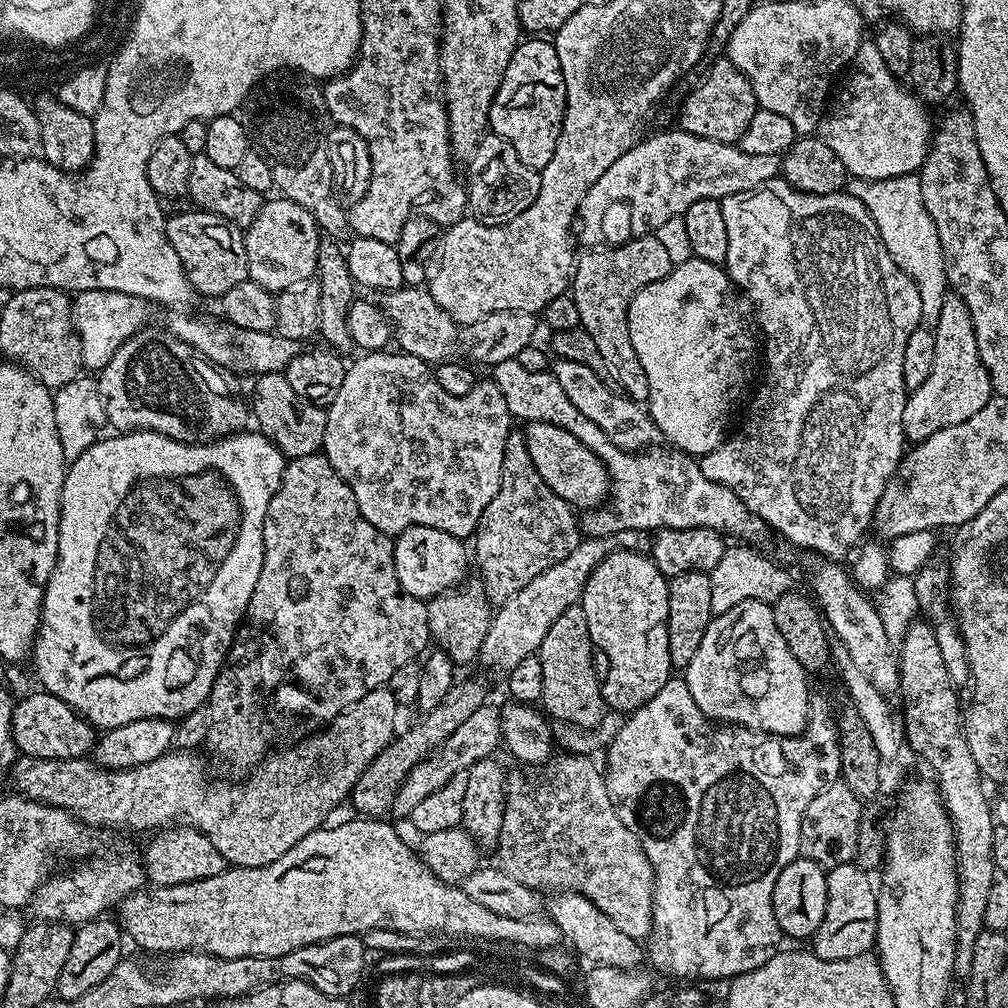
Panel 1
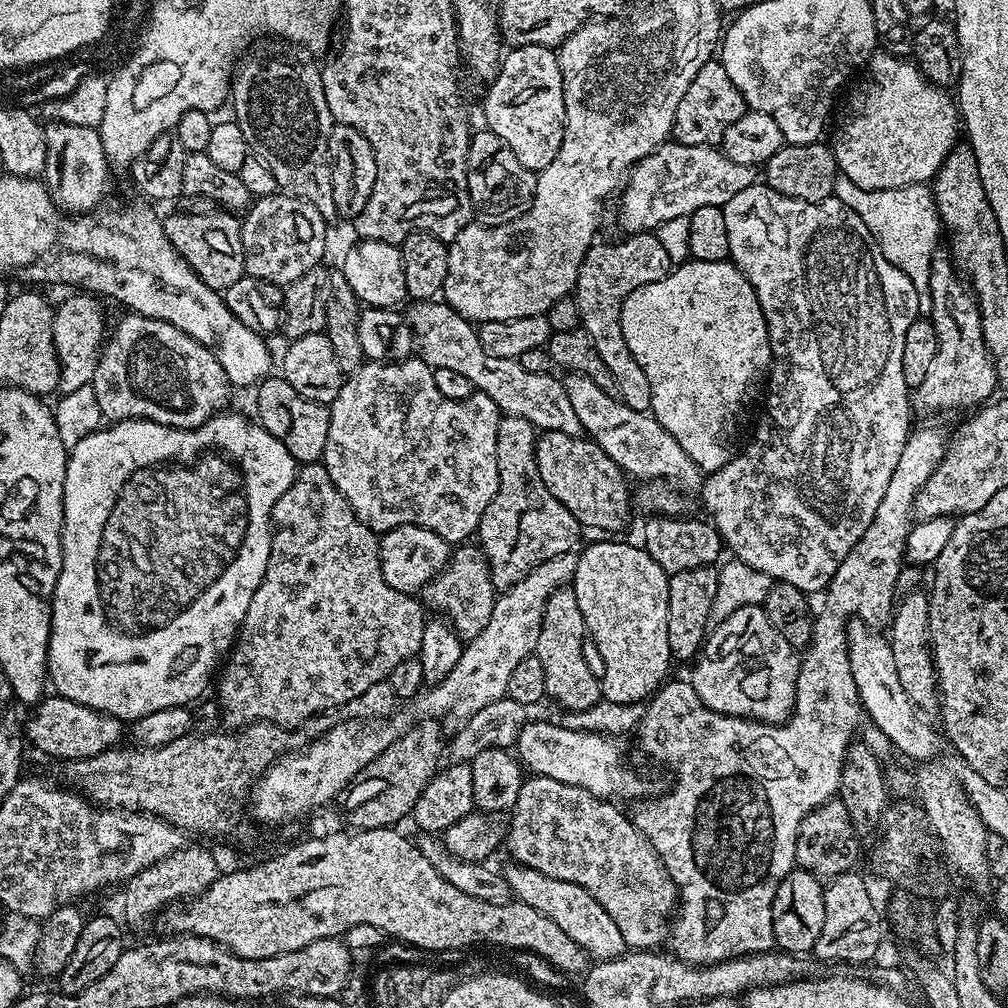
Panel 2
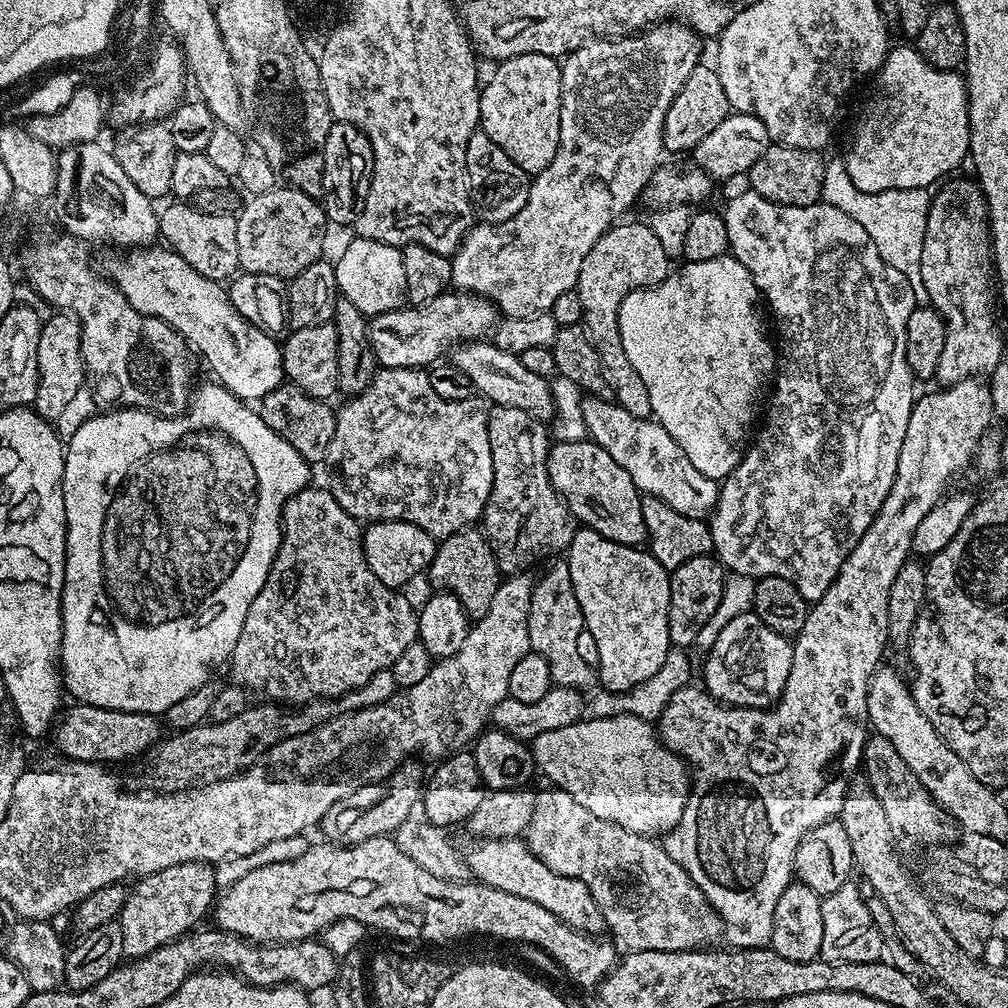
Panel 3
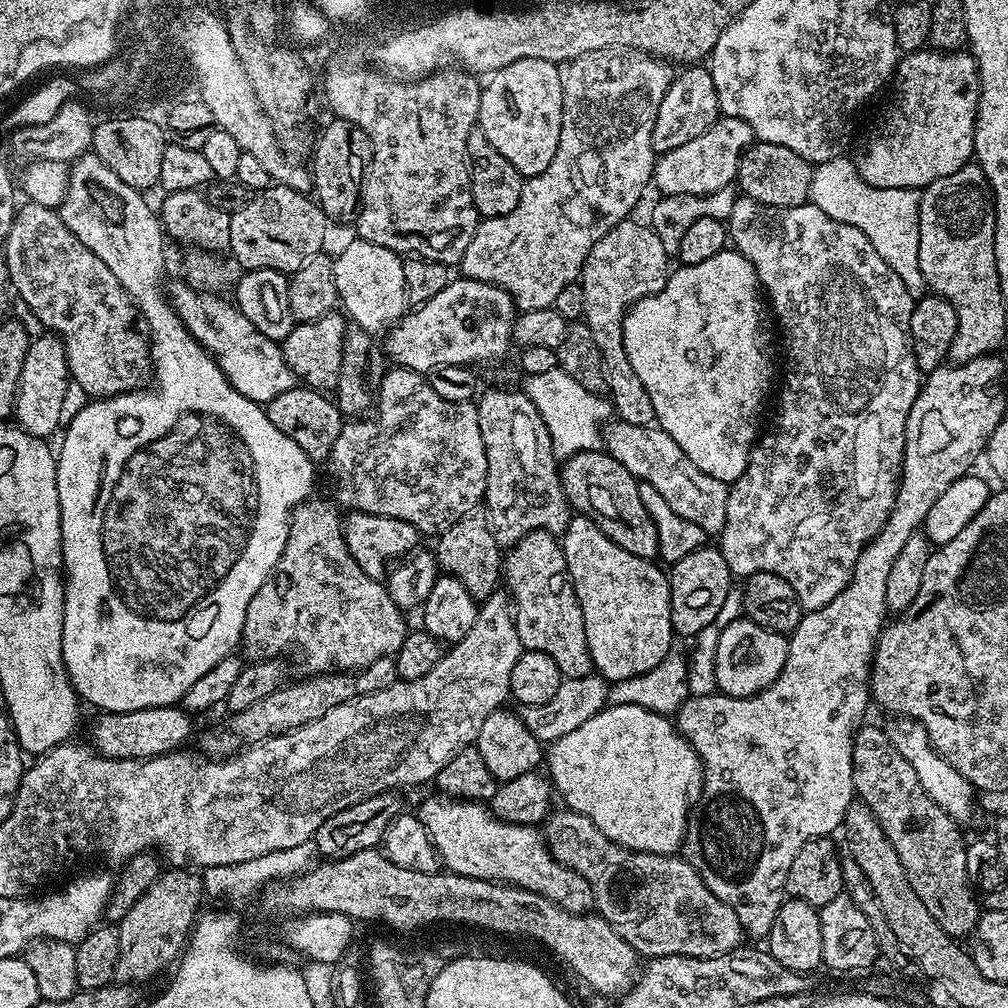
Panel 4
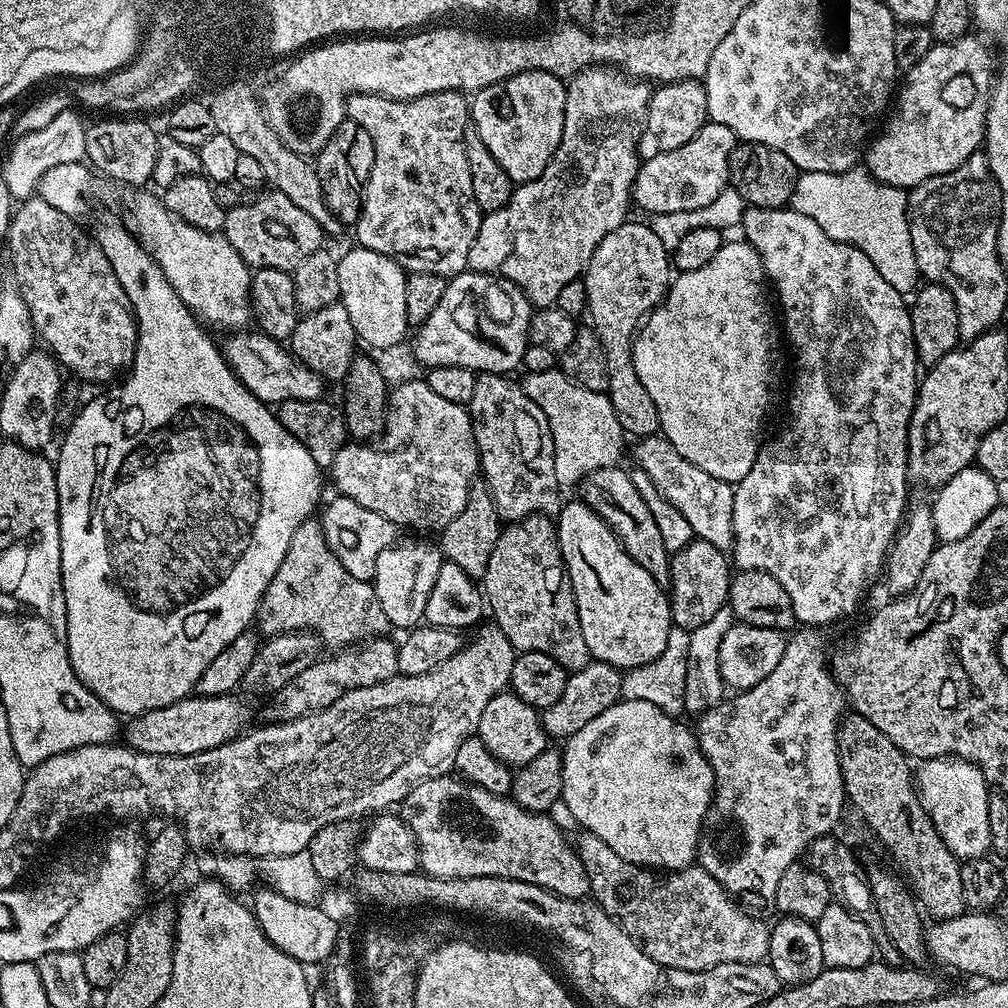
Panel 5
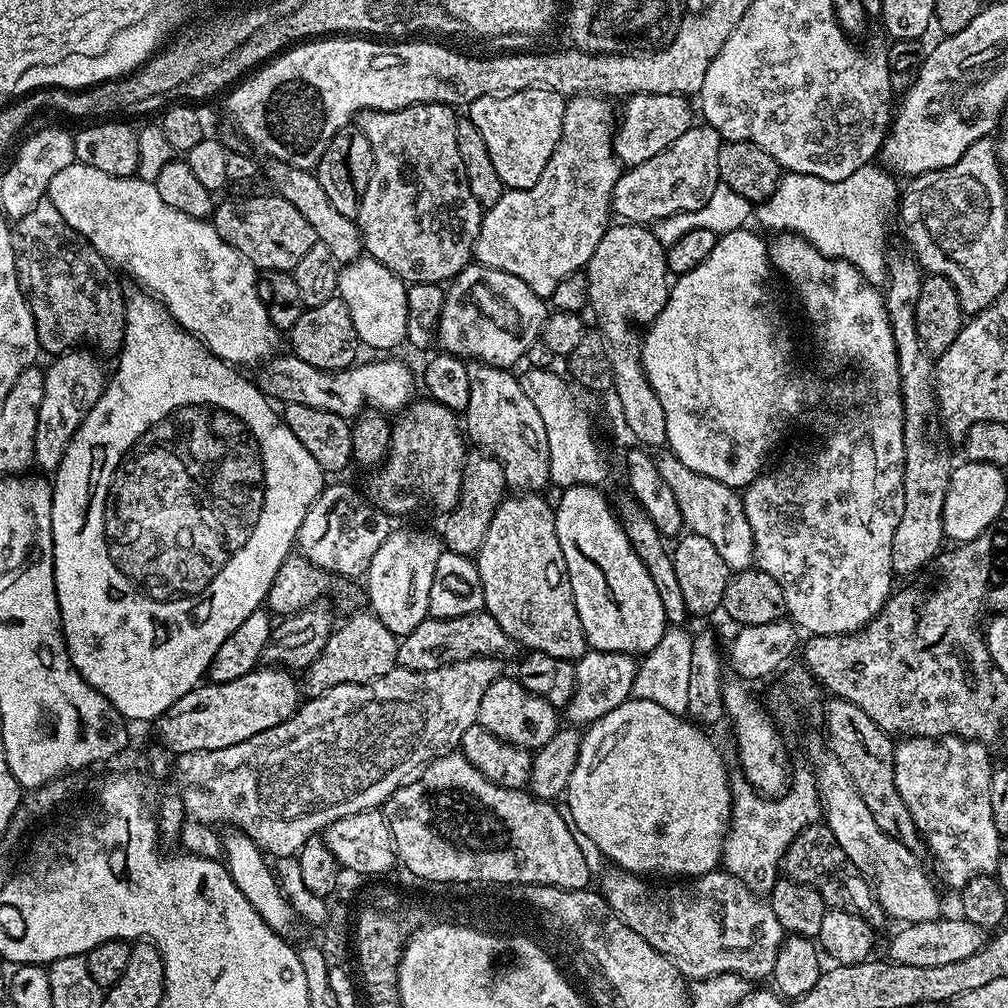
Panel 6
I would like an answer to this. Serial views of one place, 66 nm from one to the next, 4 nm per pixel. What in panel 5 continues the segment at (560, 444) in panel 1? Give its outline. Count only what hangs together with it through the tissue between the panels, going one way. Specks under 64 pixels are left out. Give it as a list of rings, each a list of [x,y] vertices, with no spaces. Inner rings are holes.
[[[613,466],[594,470],[579,485],[579,495],[585,504],[604,519],[606,526],[610,526],[610,530],[620,539],[621,546],[628,551],[630,558],[634,558],[638,566],[647,570],[654,582],[661,586],[671,585],[672,562],[665,544],[662,543],[662,533],[654,523],[654,514],[650,514],[646,502],[642,502],[642,494],[638,494],[631,475],[622,469],[623,467]]]

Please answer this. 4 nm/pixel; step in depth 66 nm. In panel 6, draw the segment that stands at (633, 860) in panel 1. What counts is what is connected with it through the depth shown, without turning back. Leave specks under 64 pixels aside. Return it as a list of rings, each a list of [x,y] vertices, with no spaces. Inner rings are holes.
[[[609,867],[609,872],[603,873],[604,888],[602,895],[604,901],[618,913],[622,922],[634,930],[654,950],[658,950],[665,958],[670,960],[678,969],[680,975],[689,981],[705,980],[718,974],[739,972],[748,977],[749,981],[756,982],[771,977],[774,958],[778,954],[780,944],[786,935],[784,927],[774,918],[774,910],[767,899],[761,898],[757,893],[751,892],[742,881],[734,878],[729,872],[717,870],[707,872],[701,876],[685,879],[683,882],[668,882],[648,884],[645,877],[627,872],[621,868]]]

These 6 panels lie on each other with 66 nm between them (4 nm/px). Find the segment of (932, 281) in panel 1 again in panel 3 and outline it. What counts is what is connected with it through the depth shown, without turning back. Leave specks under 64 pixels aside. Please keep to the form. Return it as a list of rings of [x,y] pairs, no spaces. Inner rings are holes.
[[[836,158],[827,161],[822,192],[823,203],[850,214],[850,218],[854,218],[854,222],[858,222],[858,226],[870,234],[874,246],[878,246],[878,254],[882,254],[882,258],[891,262],[906,278],[906,282],[910,282],[917,305],[927,305],[926,282],[922,282],[922,242],[932,205],[929,189],[895,188],[885,192],[863,192],[854,186],[854,182],[850,182],[843,159]]]

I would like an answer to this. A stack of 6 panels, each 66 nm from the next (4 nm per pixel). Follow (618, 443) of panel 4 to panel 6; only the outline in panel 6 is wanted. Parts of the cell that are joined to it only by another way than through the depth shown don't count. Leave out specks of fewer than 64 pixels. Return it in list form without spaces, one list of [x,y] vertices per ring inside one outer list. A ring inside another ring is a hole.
[[[671,454],[659,457],[656,465],[670,490],[674,490],[674,498],[678,498],[678,510],[682,510],[687,531],[707,538],[730,570],[753,567],[756,554],[754,534],[750,530],[750,524],[746,522],[741,493],[714,478],[698,475],[690,470],[690,466],[682,466],[679,458]]]

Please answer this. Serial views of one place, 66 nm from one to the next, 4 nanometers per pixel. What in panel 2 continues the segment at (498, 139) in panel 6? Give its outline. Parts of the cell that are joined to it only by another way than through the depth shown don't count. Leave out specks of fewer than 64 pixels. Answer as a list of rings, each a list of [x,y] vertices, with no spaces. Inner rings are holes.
[[[546,45],[513,47],[500,61],[500,70],[487,85],[484,120],[487,131],[498,134],[526,170],[539,174],[554,162],[564,137],[564,79],[560,57]]]

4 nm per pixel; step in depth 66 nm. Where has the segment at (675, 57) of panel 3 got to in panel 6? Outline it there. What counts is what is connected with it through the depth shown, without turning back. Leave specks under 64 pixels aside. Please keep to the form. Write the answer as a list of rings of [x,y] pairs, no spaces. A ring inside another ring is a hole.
[[[591,94],[573,96],[565,103],[562,134],[558,138],[558,146],[550,154],[550,162],[546,162],[546,170],[542,170],[542,178],[538,178],[538,182],[534,182],[534,186],[529,188],[505,190],[502,198],[498,198],[498,202],[494,202],[483,213],[480,221],[480,233],[476,239],[476,247],[474,249],[475,263],[484,264],[487,268],[493,268],[494,270],[502,270],[506,274],[514,274],[514,278],[522,278],[522,282],[526,282],[526,286],[530,286],[530,290],[534,290],[534,294],[538,294],[542,298],[552,297],[554,286],[558,286],[558,282],[562,282],[562,278],[587,269],[594,250],[598,250],[598,242],[602,242],[602,234],[610,227],[608,216],[610,217],[612,212],[612,191],[622,171],[622,165],[614,155],[614,124],[612,128],[612,108],[608,104],[611,103],[605,97]]]

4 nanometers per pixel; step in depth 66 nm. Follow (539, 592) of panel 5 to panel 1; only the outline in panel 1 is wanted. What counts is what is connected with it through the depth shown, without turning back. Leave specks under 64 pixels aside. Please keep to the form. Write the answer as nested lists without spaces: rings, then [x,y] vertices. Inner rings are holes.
[[[579,606],[568,608],[554,620],[554,626],[546,630],[546,638],[540,643],[542,662],[542,708],[552,720],[568,720],[574,726],[594,728],[606,713],[604,695],[600,692],[601,677],[596,676],[596,664],[592,661],[594,645],[590,638],[590,626],[586,626],[586,614]]]

